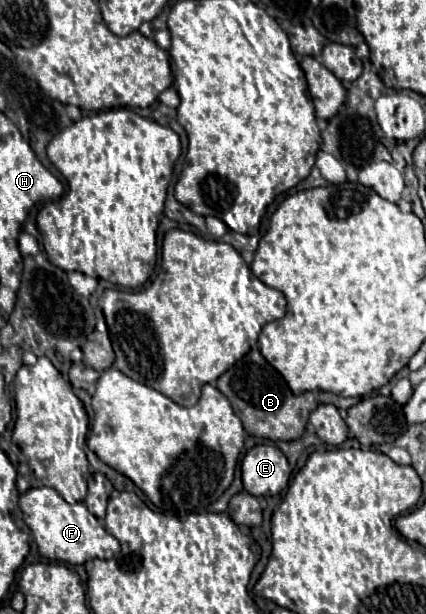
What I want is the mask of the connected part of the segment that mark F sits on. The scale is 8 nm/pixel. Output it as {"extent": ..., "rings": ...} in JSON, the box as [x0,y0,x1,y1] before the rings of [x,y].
{"extent":[20,488,120,566],"rings":[[[30,488],[20,496],[20,510],[24,514],[24,522],[32,530],[32,536],[38,544],[38,552],[48,560],[76,566],[94,558],[108,560],[120,552],[118,540],[106,532],[100,520],[94,514],[90,514],[82,502],[68,504],[54,488]]]}

